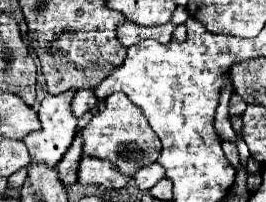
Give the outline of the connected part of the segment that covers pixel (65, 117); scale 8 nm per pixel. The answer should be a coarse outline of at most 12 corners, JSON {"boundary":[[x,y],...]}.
{"boundary":[[74,91],[46,95],[42,129],[24,143],[30,163],[54,167],[72,145],[78,121],[70,113]]}

